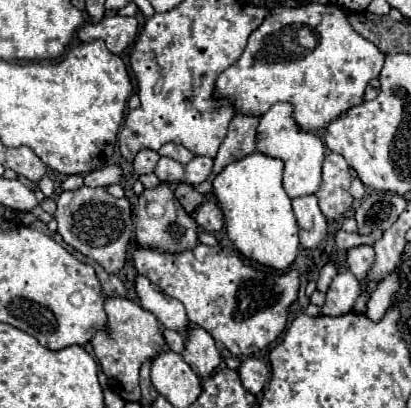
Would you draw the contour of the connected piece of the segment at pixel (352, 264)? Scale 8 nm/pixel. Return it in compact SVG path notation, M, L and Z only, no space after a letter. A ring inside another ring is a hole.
M359 245L347 251L347 269L359 279L367 281L367 273L375 263L375 251L373 245Z

